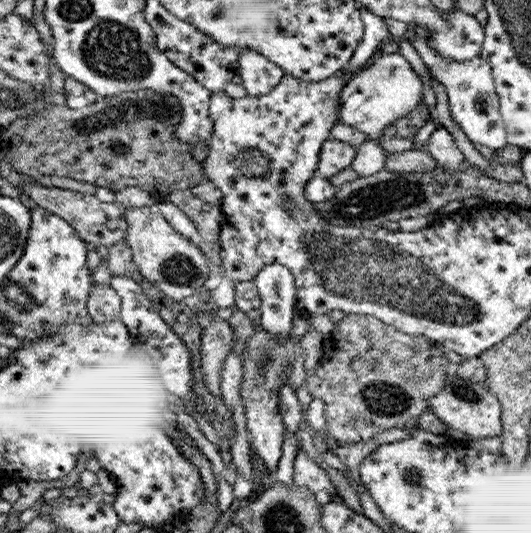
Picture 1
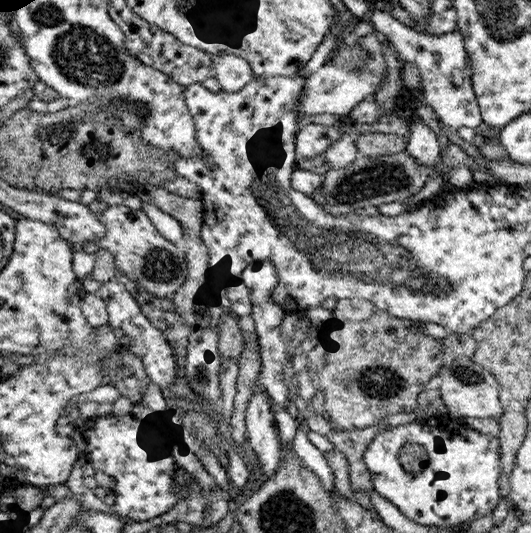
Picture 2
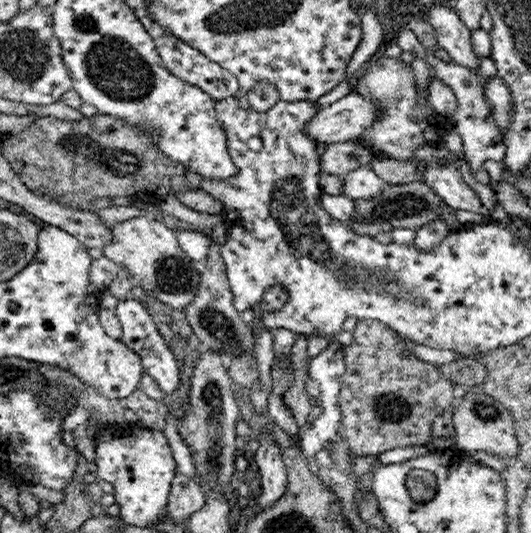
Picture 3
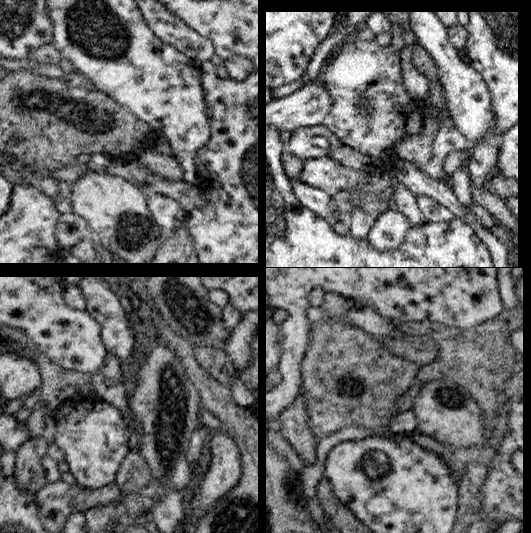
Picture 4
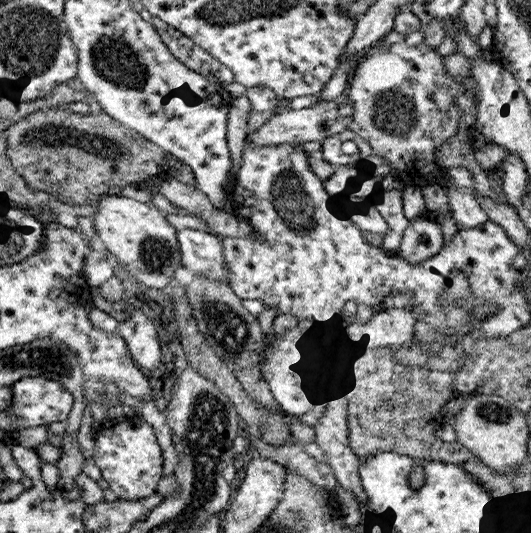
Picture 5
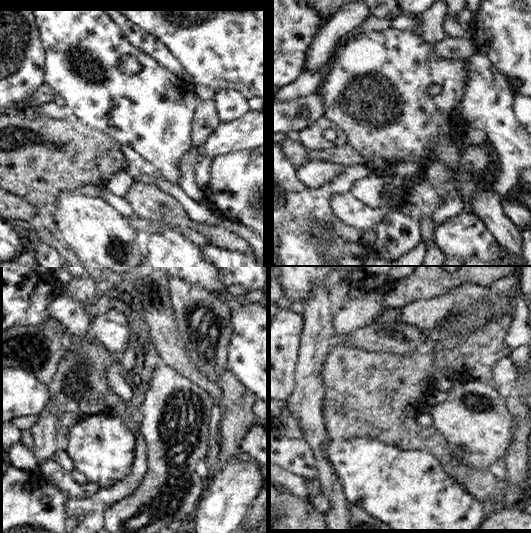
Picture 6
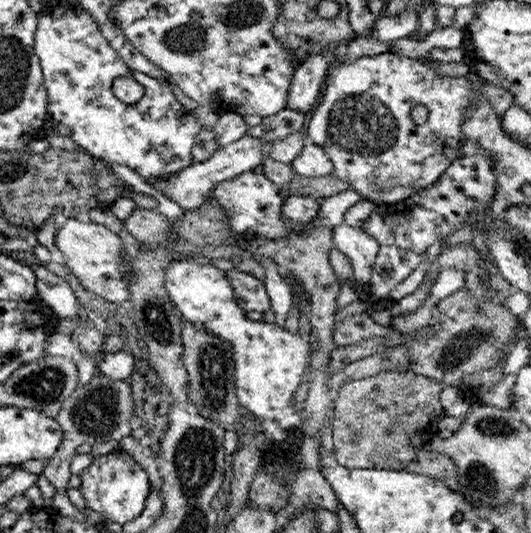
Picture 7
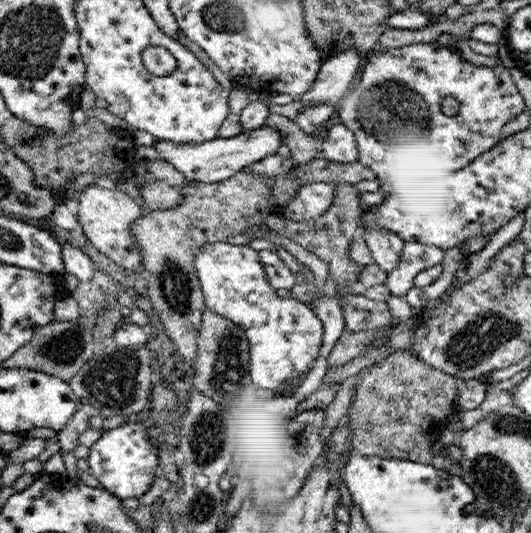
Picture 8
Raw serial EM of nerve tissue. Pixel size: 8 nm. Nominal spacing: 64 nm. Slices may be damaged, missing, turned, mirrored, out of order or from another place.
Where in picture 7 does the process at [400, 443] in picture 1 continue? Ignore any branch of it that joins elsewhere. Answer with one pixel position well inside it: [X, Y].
[424, 517]

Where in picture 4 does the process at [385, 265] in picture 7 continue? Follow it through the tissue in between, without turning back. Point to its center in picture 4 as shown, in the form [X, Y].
[389, 231]

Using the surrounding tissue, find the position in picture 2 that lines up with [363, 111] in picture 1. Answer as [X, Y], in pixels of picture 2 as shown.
[337, 96]

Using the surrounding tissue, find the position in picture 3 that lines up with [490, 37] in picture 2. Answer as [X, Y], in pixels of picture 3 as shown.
[521, 68]

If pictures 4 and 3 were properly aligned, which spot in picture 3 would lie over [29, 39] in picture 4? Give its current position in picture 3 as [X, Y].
[52, 85]

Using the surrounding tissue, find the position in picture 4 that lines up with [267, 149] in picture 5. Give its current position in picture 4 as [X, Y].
[242, 124]

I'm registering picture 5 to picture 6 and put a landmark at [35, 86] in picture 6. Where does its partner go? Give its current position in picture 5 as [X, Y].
[68, 85]

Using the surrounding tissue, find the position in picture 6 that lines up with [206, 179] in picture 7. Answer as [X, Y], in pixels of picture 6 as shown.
[201, 157]

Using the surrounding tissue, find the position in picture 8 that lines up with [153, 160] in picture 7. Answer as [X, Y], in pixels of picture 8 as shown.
[183, 135]

